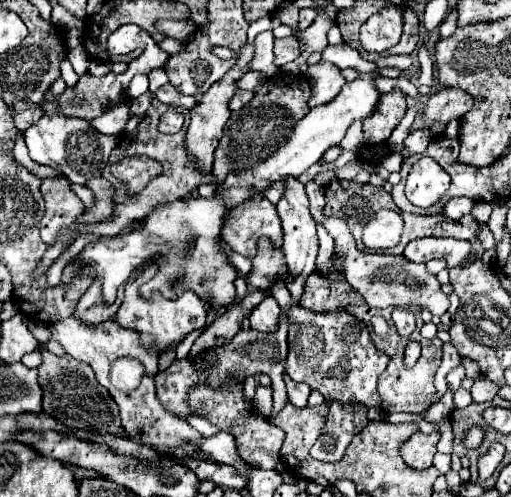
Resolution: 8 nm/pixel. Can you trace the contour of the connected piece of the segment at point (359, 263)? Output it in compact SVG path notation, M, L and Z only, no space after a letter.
M310 181L305 185L309 198L310 212L316 223L321 223L335 241L333 250L333 260L339 262L347 274L347 282L365 298L365 302L373 308L387 308L387 306L397 306L397 308L409 308L411 304L421 306L431 310L435 316L443 316L449 308L447 296L441 292L441 286L435 276L431 276L425 270L425 264L413 264L407 262L403 256L391 256L391 254L371 254L371 252L361 252L355 244L355 238L349 232L349 226L345 220L337 217L325 217L323 208L325 205L324 188L315 181Z

